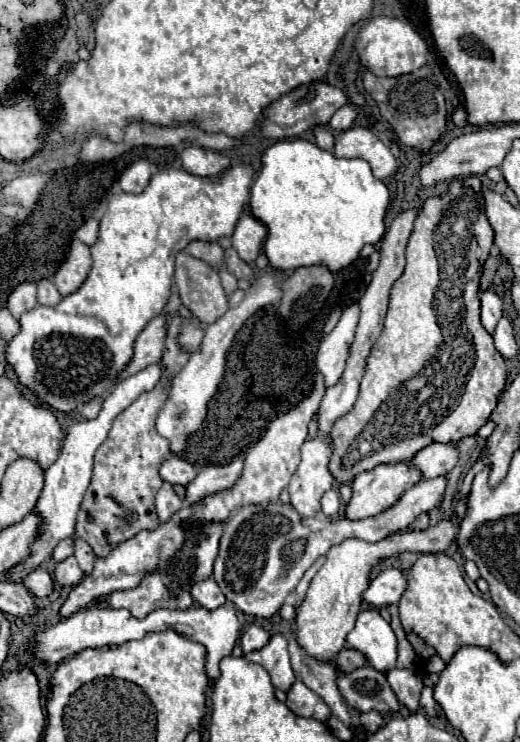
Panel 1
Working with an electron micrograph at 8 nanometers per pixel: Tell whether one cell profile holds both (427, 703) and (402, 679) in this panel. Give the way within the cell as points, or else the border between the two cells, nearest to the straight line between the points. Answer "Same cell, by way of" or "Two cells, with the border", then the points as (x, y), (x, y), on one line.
Two cells, with the border (420, 710), (419, 698), (421, 695), (421, 690), (424, 686)

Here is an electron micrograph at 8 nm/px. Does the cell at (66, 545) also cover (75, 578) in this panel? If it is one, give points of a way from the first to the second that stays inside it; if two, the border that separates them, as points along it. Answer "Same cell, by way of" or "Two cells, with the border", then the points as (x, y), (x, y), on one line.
Two cells, with the border (57, 563), (63, 562), (63, 560), (66, 560), (69, 556), (73, 555)

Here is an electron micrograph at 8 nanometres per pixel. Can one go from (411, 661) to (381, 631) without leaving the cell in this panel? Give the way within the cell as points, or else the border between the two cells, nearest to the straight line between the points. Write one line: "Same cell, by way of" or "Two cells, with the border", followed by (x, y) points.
Two cells, with the border (390, 621), (391, 628), (393, 629), (393, 632), (395, 633), (397, 639), (397, 659), (395, 662), (395, 667)

